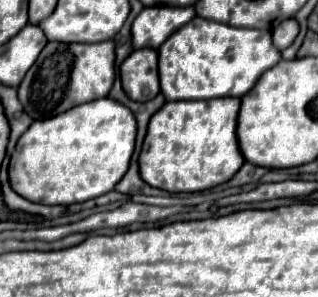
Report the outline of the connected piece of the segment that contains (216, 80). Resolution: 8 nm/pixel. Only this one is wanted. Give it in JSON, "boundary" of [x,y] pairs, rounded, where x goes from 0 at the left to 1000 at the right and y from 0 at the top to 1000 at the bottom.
{"boundary":[[[610,57],[547,104],[497,158],[503,313],[522,340],[761,327],[830,239],[881,205],[881,172],[855,152],[836,98],[748,98],[660,64]]]}

